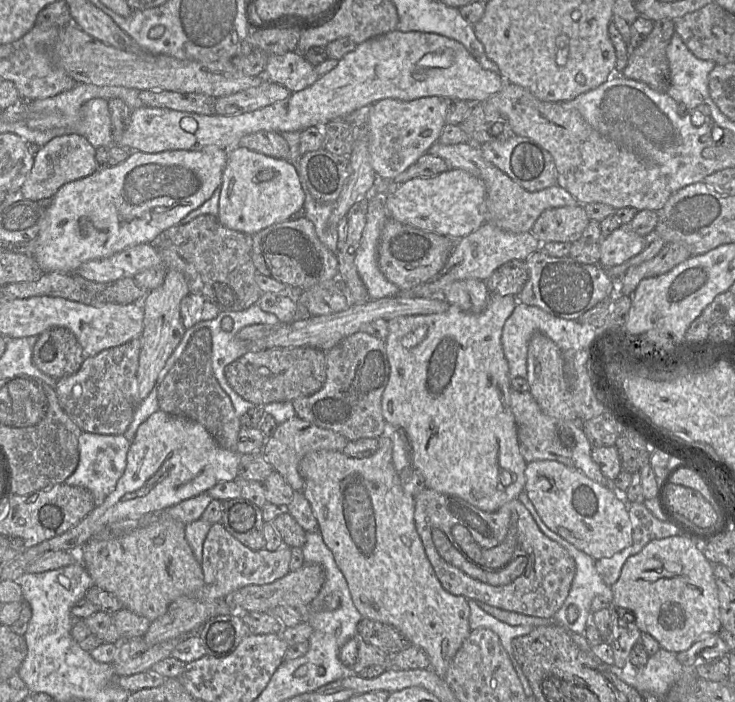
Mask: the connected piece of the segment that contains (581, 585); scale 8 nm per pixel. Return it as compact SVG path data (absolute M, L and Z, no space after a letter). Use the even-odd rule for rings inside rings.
M522 492L518 499L522 504L525 506L525 508L531 513L533 518L535 519L536 523L538 524L538 527L541 529L541 531L551 540L557 542L560 546L562 546L567 552L571 555L571 557L574 559L576 563L576 573L574 576L574 579L572 581L572 585L569 591L569 594L564 601L561 608L554 614L552 619L560 626L564 627L565 629L569 629L573 633L581 634L583 635L585 632L586 627L592 621L592 612L591 612L591 604L596 596L604 596L606 600L609 603L612 603L613 601L613 592L611 590L611 586L608 586L599 573L597 572L595 562L596 560L593 559L590 555L582 552L581 550L577 549L575 546L573 546L571 543L566 541L564 538L562 538L557 533L553 532L541 519L539 516L537 510L535 509L534 505L530 501L528 494ZM570 606L575 606L578 610L578 618L574 622L569 622L567 619L567 610Z

